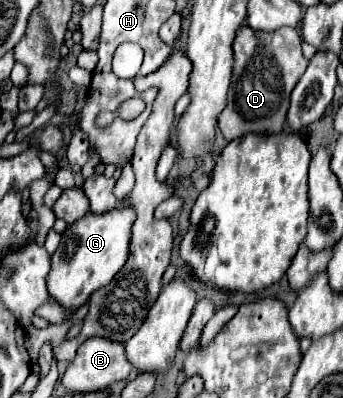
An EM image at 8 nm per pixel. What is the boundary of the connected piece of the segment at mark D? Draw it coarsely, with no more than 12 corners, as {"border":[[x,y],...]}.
{"border":[[238,28],[228,142],[284,130],[308,66],[296,28]]}

